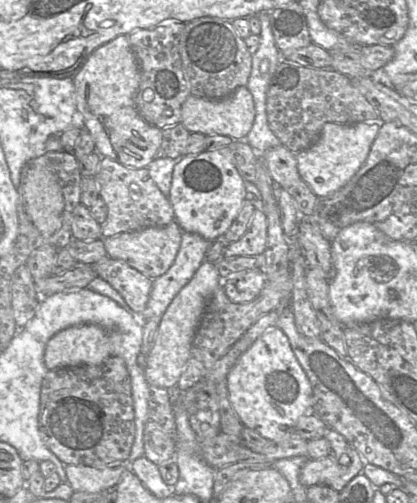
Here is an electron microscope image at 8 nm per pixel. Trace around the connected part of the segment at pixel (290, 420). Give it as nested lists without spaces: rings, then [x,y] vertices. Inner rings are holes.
[[[273,327],[264,332],[236,361],[226,378],[226,385],[229,393],[229,400],[237,412],[243,426],[258,432],[262,437],[270,441],[280,441],[286,433],[294,430],[298,419],[305,414],[306,409],[312,405],[312,387],[308,377],[299,364],[290,346],[287,336],[278,327]]]

